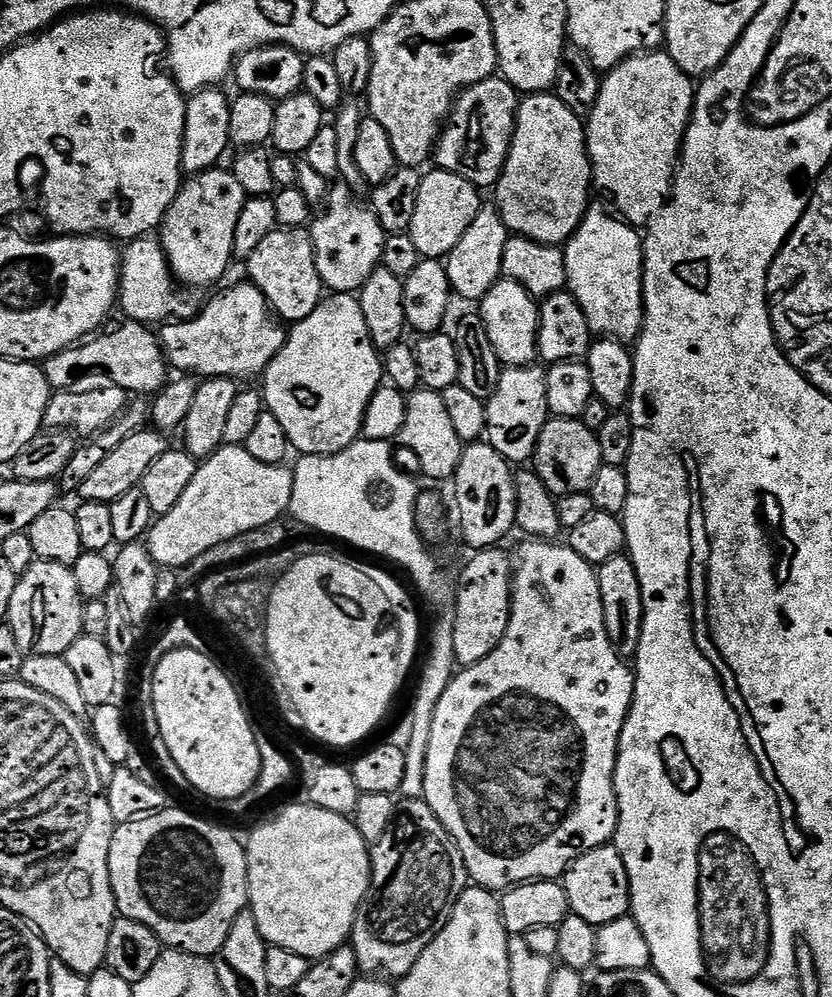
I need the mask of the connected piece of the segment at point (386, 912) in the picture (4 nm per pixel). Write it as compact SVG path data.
M423 798L399 801L392 828L382 834L377 844L371 845L370 855L372 880L368 883L368 895L356 912L350 943L354 954L358 954L358 966L363 975L399 978L408 973L410 966L418 962L422 950L426 950L426 946L438 938L446 922L450 922L450 914L460 895L469 887L470 877L458 846Z

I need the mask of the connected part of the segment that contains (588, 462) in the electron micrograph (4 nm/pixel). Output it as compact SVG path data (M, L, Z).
M552 418L544 425L536 443L534 470L553 496L559 498L566 494L587 492L601 463L596 432L588 429L580 418L575 420Z

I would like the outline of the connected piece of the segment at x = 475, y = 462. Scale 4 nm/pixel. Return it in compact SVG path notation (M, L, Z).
M487 442L467 445L454 477L456 512L460 515L460 532L469 549L490 548L516 528L516 477L514 468L494 446Z

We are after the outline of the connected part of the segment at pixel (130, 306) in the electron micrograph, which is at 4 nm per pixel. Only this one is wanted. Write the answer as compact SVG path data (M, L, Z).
M159 239L133 240L123 249L120 262L119 307L124 307L124 316L140 324L160 326L165 322L190 320L198 311L198 303L191 291L185 290L173 276L166 254Z

